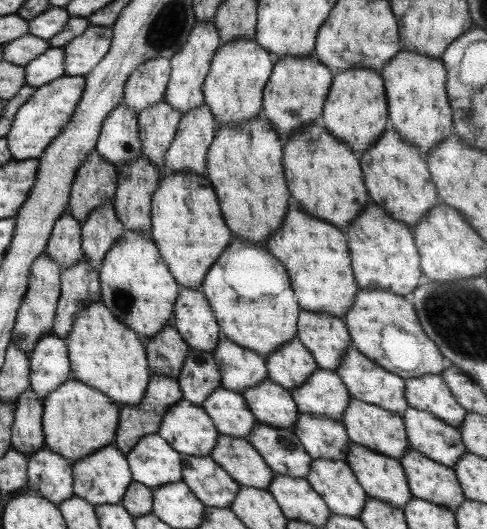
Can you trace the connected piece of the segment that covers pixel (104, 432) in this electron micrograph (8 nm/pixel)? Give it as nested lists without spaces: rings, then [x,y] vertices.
[[[68,379],[42,398],[41,426],[44,445],[50,451],[74,462],[104,447],[113,444],[118,426],[119,407],[102,395],[76,379]]]

